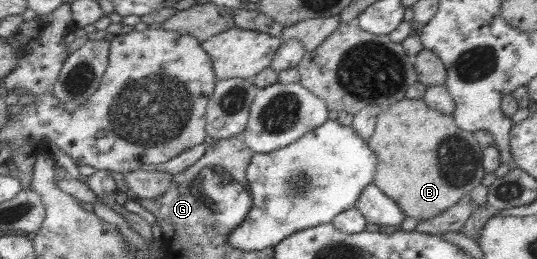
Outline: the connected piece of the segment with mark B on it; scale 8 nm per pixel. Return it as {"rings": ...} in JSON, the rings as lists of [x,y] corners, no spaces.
{"rings":[[[403,98],[376,117],[368,146],[377,158],[373,183],[390,197],[406,217],[428,220],[481,184],[483,147],[473,132],[457,127],[453,116],[430,109],[422,99]]]}

